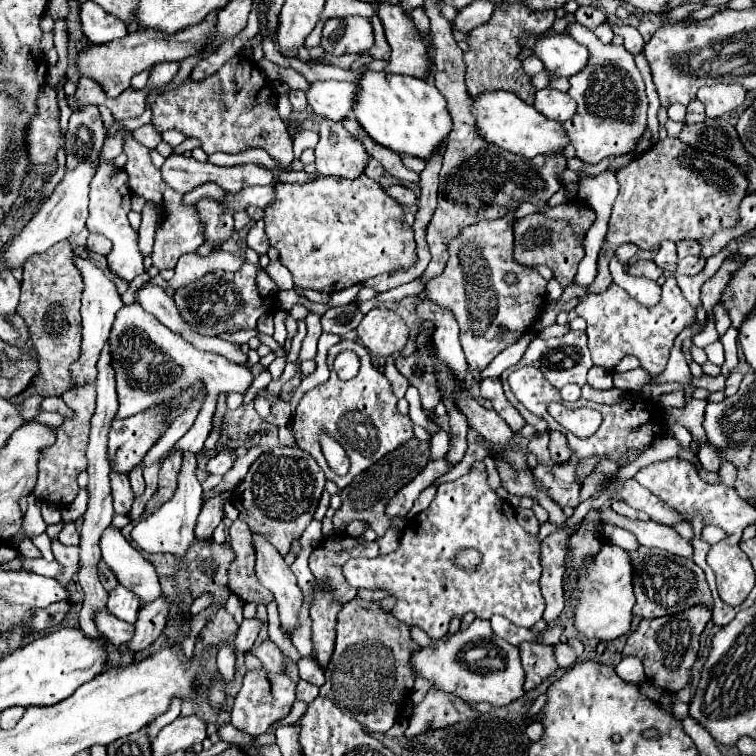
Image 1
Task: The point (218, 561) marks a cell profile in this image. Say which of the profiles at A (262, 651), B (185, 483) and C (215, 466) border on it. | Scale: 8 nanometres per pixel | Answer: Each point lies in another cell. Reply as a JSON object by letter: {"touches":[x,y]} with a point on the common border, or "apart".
{"A":"apart","B":{"touches":[188,549]},"C":"apart"}

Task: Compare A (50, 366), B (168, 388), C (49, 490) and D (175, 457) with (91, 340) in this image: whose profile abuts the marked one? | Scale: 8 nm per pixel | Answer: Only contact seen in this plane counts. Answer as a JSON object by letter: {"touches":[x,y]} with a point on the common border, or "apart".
{"A":{"touches":[79,314]},"B":{"touches":[113,323]},"C":{"touches":[84,384]},"D":"apart"}

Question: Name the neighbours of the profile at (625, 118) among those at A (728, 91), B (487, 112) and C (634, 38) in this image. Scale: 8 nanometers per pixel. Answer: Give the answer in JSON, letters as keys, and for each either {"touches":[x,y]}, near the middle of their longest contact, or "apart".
{"A":"apart","B":{"touches":[565,133]},"C":{"touches":[628,50]}}

